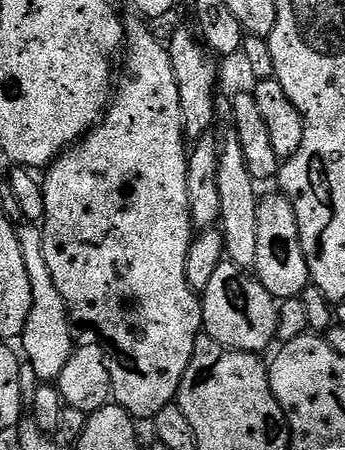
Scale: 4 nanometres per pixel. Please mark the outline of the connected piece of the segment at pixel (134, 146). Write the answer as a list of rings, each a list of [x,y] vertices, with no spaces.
[[[134,16],[128,17],[127,20],[125,17],[124,20],[126,65],[123,68],[121,65],[120,75],[116,80],[116,91],[113,93],[106,115],[102,117],[101,124],[91,128],[77,144],[67,148],[53,164],[45,169],[46,180],[44,178],[41,181],[44,214],[40,227],[44,238],[44,259],[48,261],[48,274],[52,274],[52,282],[56,282],[56,290],[60,290],[60,298],[64,298],[71,321],[75,325],[83,324],[84,327],[91,328],[98,335],[95,337],[104,350],[108,362],[108,374],[112,378],[113,403],[139,421],[141,419],[149,421],[160,410],[164,410],[164,406],[175,403],[178,387],[184,378],[184,370],[188,370],[188,362],[192,358],[203,327],[202,301],[199,293],[193,292],[188,286],[184,274],[188,250],[192,243],[192,225],[188,206],[188,174],[186,173],[188,141],[182,129],[180,90],[176,86],[176,74],[172,70],[169,47],[151,32],[151,25],[145,19]]]

